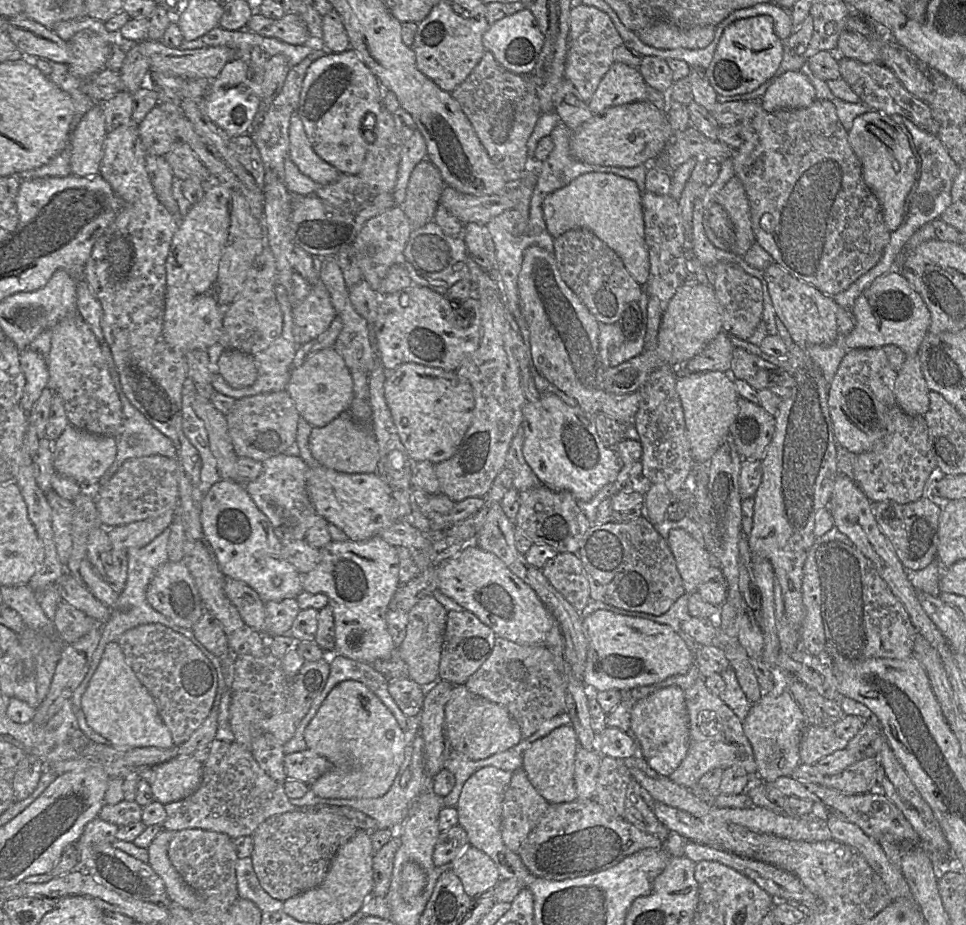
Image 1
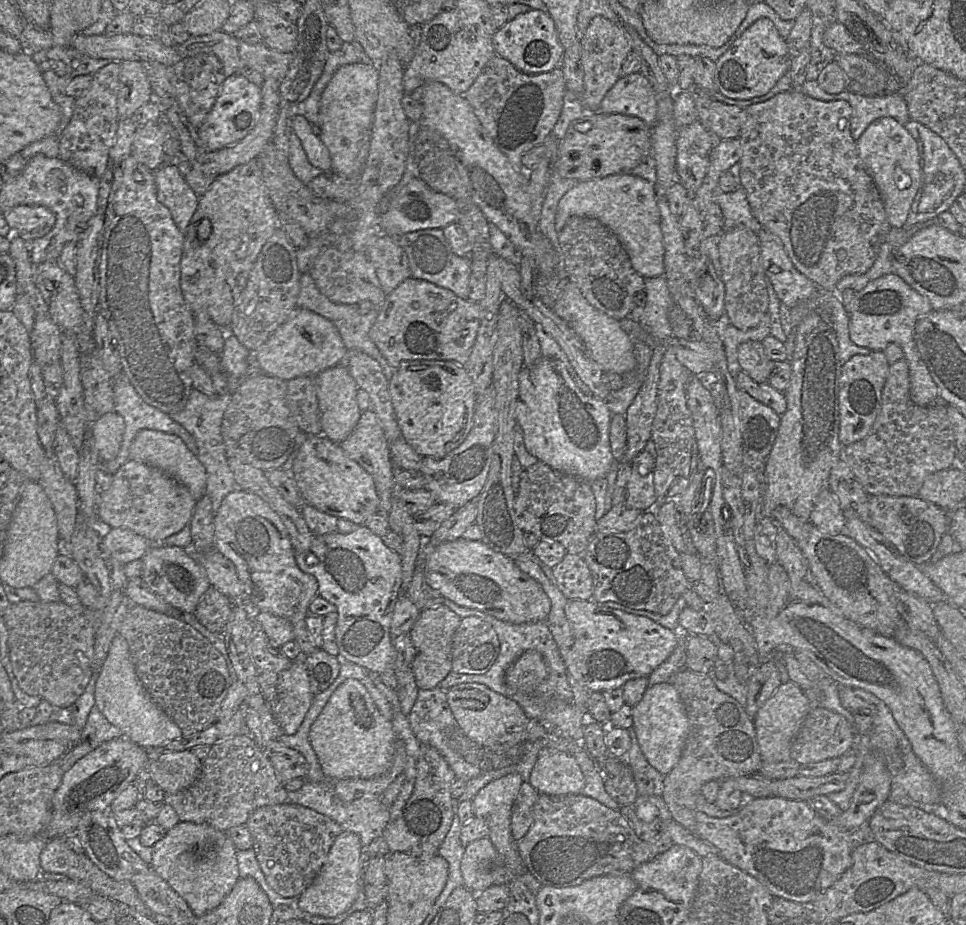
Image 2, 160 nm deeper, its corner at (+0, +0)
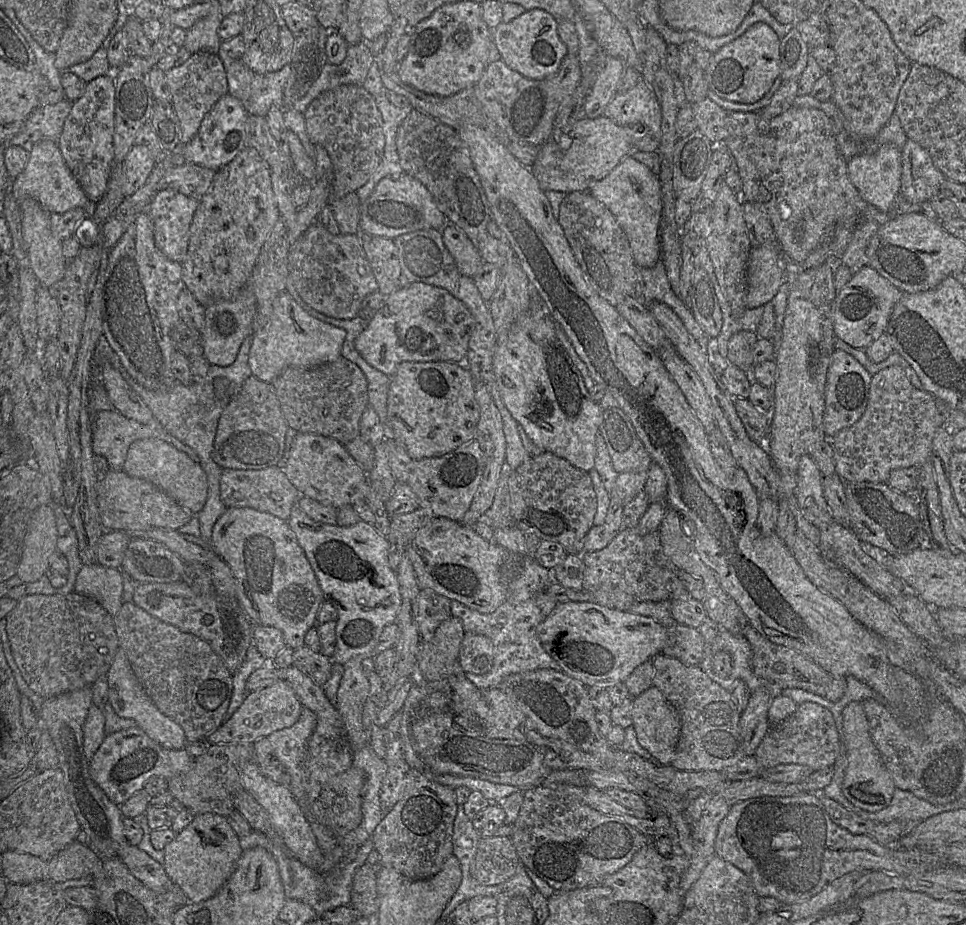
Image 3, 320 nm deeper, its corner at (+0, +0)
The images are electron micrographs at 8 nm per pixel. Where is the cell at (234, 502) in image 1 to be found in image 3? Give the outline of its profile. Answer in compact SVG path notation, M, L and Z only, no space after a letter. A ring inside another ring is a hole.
M228 508L213 527L211 545L231 568L237 583L238 601L255 624L282 631L287 647L297 649L305 646L306 634L317 625L318 612L326 598L288 522L252 508Z

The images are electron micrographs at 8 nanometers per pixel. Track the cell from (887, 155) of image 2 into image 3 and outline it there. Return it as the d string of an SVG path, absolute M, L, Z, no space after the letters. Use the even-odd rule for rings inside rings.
M884 144L872 154L856 155L847 160L847 169L851 182L861 197L869 205L887 212L898 199L901 187L901 150L893 145Z

